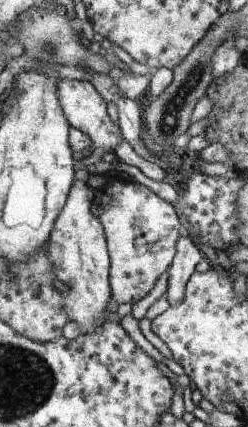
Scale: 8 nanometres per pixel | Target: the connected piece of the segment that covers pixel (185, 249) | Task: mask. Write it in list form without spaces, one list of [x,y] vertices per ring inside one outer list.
[[[188,234],[178,240],[177,258],[174,258],[174,265],[170,266],[170,270],[167,271],[168,288],[166,294],[170,306],[180,304],[180,300],[184,298],[186,282],[204,258],[204,254]]]

